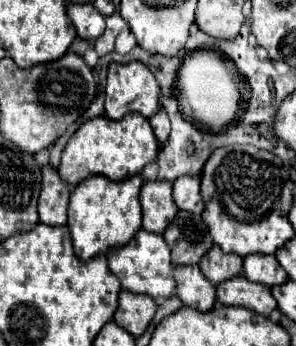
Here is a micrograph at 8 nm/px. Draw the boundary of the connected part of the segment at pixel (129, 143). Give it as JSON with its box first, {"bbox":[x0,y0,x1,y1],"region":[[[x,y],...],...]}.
{"bbox":[59,112,159,184],"region":[[[131,112],[121,120],[111,120],[107,116],[97,116],[87,120],[67,142],[63,158],[59,164],[59,174],[65,182],[77,184],[77,180],[87,178],[89,174],[103,174],[111,180],[125,180],[143,172],[147,164],[157,158],[159,140],[153,134],[153,128],[145,116]]]}

